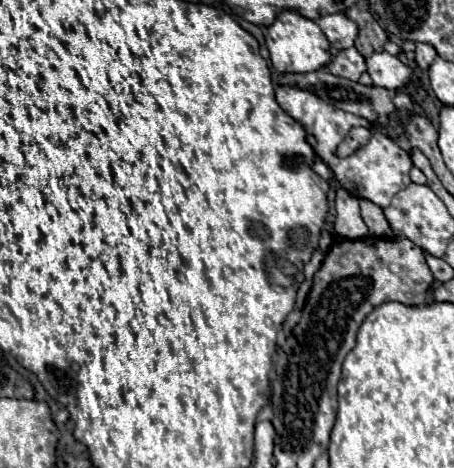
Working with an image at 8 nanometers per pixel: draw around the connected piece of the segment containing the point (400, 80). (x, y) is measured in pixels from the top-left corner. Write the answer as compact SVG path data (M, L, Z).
M385 51L373 53L367 59L369 65L369 75L373 79L375 87L385 87L385 89L403 89L409 85L413 77L413 69L405 65L399 57L393 57Z

